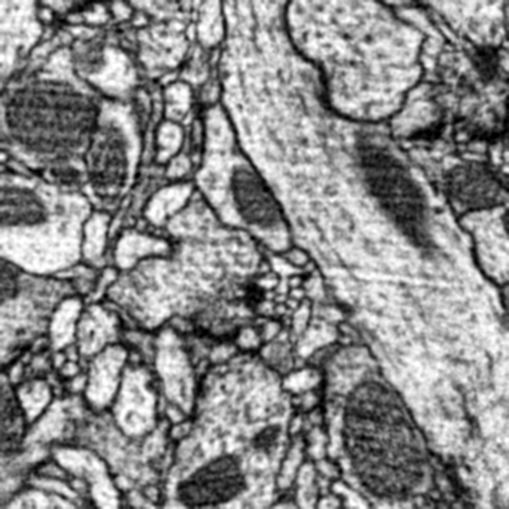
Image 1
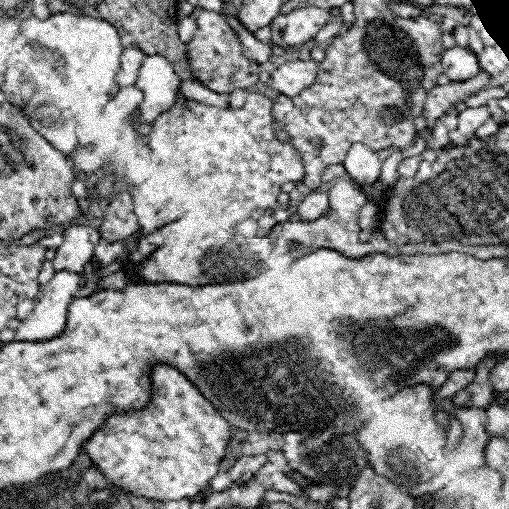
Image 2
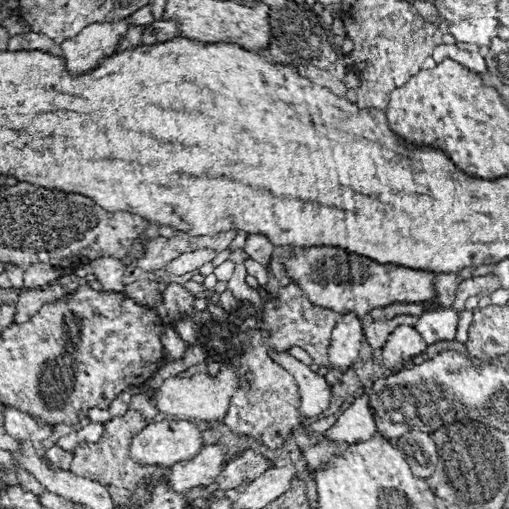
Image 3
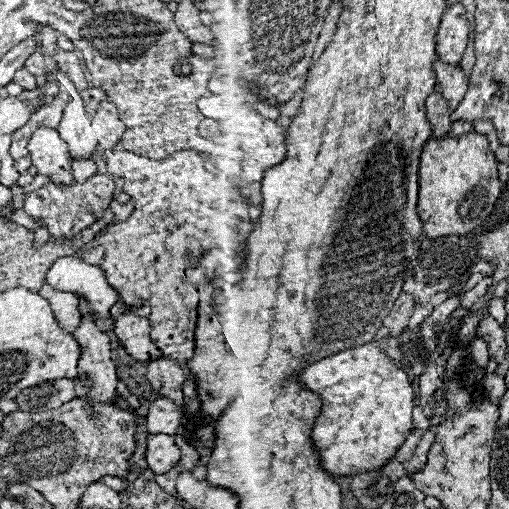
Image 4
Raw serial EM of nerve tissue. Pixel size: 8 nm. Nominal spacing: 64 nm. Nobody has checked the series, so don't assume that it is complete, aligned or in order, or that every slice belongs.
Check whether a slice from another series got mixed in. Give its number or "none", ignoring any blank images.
none

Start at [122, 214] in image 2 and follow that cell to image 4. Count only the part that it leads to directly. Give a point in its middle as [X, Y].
[167, 377]

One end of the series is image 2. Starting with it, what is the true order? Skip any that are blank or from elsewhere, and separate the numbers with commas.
2, 4, 1, 3

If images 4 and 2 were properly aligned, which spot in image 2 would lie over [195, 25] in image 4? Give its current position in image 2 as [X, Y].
[435, 108]

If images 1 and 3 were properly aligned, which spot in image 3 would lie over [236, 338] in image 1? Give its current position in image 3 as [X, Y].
[185, 327]

